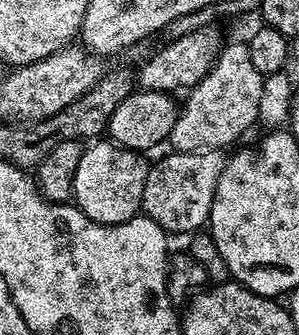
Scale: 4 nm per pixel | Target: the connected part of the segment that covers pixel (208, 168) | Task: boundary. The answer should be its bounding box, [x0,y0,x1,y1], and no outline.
[142,151,226,233]

